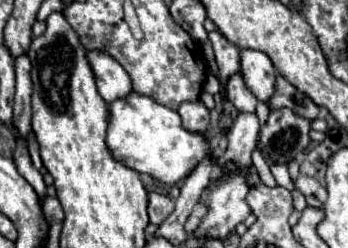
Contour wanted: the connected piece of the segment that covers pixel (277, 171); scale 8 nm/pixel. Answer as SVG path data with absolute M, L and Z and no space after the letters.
M269 162L269 166L271 166L271 172L273 172L273 176L275 176L275 180L277 180L279 186L283 186L287 190L293 190L295 188L293 182L291 182L291 178L289 178L287 166L283 166L283 164L271 164L271 162Z

